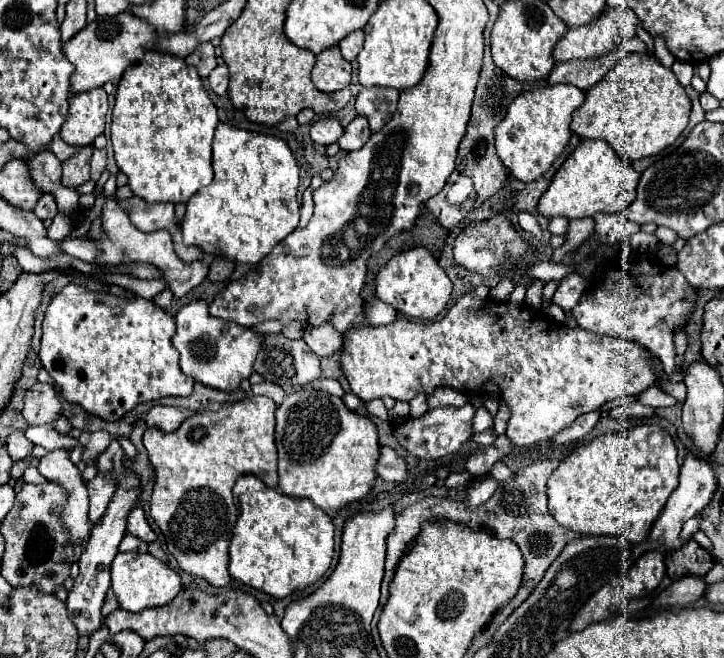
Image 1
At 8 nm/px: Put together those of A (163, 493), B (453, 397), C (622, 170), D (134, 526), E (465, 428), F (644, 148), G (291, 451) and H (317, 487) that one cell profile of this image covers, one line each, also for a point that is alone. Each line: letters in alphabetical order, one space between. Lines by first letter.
A
B
C
D
E
F
G H

